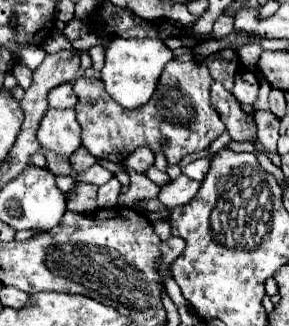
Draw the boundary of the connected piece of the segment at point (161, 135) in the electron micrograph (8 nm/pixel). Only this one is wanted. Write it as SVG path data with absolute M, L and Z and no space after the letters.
M192 59L188 63L170 61L158 81L150 101L140 109L120 107L104 89L102 79L82 77L74 83L78 95L76 119L82 125L82 145L98 159L126 159L138 147L150 147L154 153L164 152L170 165L176 165L184 155L204 151L218 139L226 127L210 103L210 87L214 79L204 63Z

